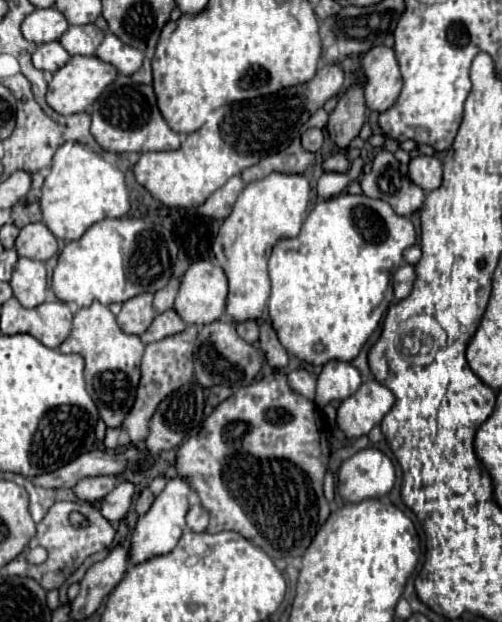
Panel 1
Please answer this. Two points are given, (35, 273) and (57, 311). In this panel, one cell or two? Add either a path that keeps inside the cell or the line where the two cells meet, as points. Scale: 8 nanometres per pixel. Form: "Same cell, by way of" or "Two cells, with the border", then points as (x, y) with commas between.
Two cells, with the border (33, 307), (37, 307), (37, 305), (41, 305), (41, 303), (45, 301), (45, 293), (47, 293), (47, 275), (49, 273)

